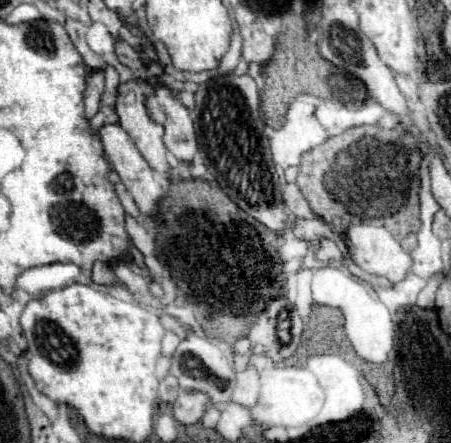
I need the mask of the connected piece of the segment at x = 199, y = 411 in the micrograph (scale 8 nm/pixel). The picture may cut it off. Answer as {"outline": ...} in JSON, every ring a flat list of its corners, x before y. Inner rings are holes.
{"outline":[[182,390,178,400,172,406,172,412,180,424,196,424,204,416,208,404,210,400,208,396,204,396,204,392,184,392]]}

